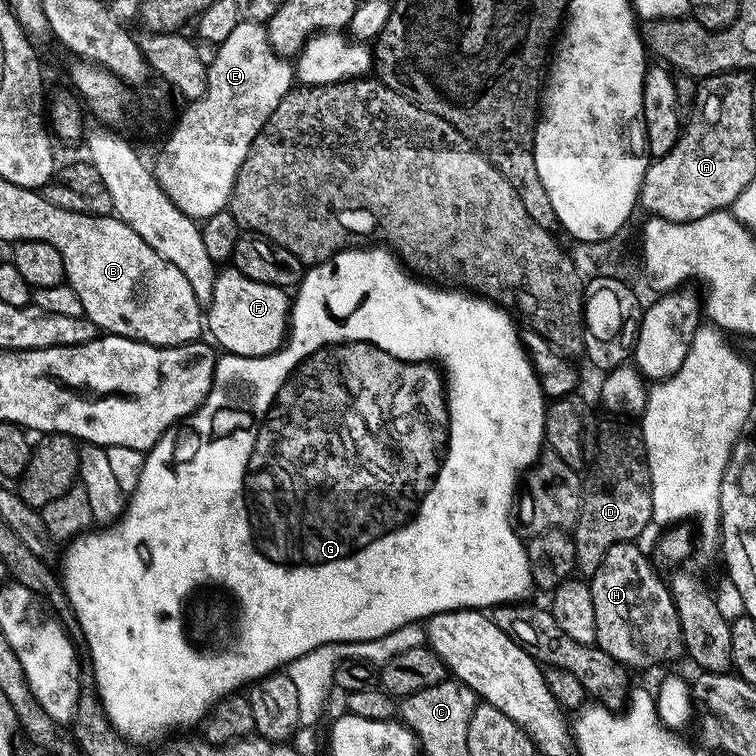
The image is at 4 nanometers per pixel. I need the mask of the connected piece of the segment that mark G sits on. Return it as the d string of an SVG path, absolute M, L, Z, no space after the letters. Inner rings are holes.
M365 246L363 248L345 248L342 252L335 252L329 260L321 264L313 264L304 273L294 292L294 303L290 308L290 327L286 333L286 343L277 352L268 356L234 356L224 354L216 361L212 389L208 397L200 403L200 407L192 413L190 425L173 426L160 437L160 441L148 449L142 478L138 478L138 486L130 493L126 500L124 515L115 524L105 527L96 533L89 530L82 536L76 537L67 545L64 552L64 572L62 583L64 593L72 604L72 614L75 623L80 623L80 632L88 643L88 652L92 655L90 671L96 675L96 694L99 696L106 714L110 718L112 728L118 735L124 737L130 744L145 746L176 732L179 728L192 728L201 723L216 707L216 703L247 689L271 672L281 671L310 650L327 644L341 644L342 642L358 642L359 640L373 640L382 638L394 630L407 624L427 621L429 616L437 616L440 612L454 612L457 608L474 608L477 610L491 610L501 604L520 602L525 599L528 591L533 591L533 565L530 563L529 549L525 541L520 541L518 533L512 529L508 519L512 516L512 499L516 496L516 483L521 483L522 477L535 465L545 447L544 439L544 410L546 397L540 380L536 376L532 364L528 361L528 354L524 350L521 329L516 329L517 321L509 309L493 304L491 300L473 294L467 290L457 290L451 286L437 286L423 278L417 278L400 263L395 252L384 246ZM188 448L196 448L188 460Z

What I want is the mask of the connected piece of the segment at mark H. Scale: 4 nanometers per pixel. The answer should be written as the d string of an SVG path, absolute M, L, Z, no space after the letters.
M622 543L610 546L602 558L601 565L592 577L590 587L594 598L594 626L596 644L629 670L648 668L651 664L664 664L667 660L676 660L685 655L684 637L680 634L680 619L674 606L668 585L652 569L648 556L639 548L639 543Z

